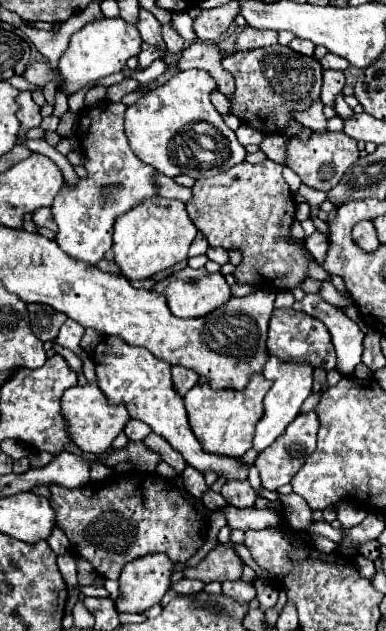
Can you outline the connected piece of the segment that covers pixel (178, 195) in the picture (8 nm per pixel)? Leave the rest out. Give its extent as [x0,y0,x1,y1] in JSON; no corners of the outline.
[154,172,192,202]

